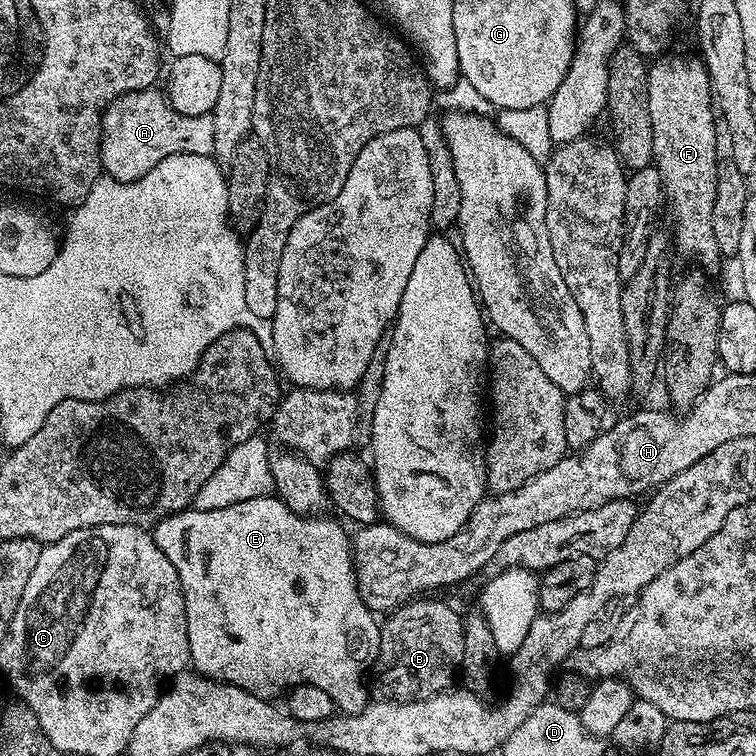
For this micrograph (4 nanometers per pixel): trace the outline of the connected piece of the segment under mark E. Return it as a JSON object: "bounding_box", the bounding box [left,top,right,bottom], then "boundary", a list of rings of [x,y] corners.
{"bounding_box":[154,496,380,714],"boundary":[[[259,496],[246,502],[234,502],[234,506],[222,506],[222,510],[198,510],[193,507],[167,516],[154,525],[156,544],[170,558],[174,570],[178,570],[178,578],[182,586],[182,594],[186,602],[186,626],[190,638],[190,664],[201,676],[209,676],[221,684],[233,684],[255,696],[276,698],[280,691],[291,690],[297,684],[318,686],[318,690],[326,690],[336,703],[337,709],[344,714],[355,714],[370,702],[368,688],[364,685],[364,671],[371,669],[376,663],[376,655],[380,649],[380,624],[377,617],[362,602],[356,589],[356,569],[352,567],[352,545],[349,533],[344,533],[345,525],[339,519],[327,520],[327,515],[299,516],[280,501],[279,496]]]}

